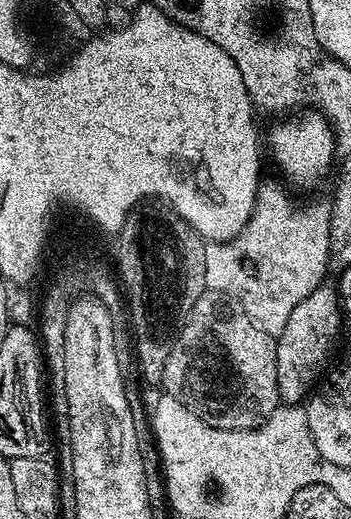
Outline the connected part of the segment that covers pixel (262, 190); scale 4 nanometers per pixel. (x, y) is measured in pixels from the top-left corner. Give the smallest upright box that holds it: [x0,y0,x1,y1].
[205,178,331,337]

